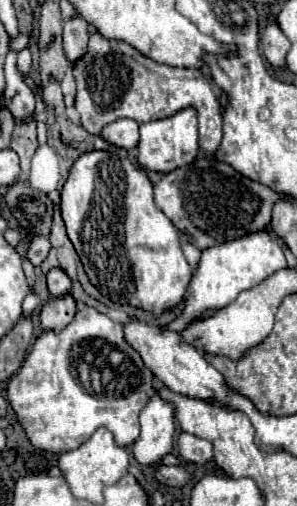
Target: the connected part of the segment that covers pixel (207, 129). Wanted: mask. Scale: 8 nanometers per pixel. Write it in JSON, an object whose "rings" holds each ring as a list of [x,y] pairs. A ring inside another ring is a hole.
{"rings":[[[93,33],[89,37],[87,55],[73,65],[73,75],[77,79],[75,107],[81,115],[83,127],[93,135],[99,135],[105,125],[123,117],[133,119],[137,123],[149,123],[155,119],[171,117],[181,109],[193,107],[199,119],[201,149],[213,155],[221,145],[223,137],[221,131],[223,117],[219,105],[221,89],[201,69],[161,65],[141,55],[127,43],[111,41],[99,33]]]}

